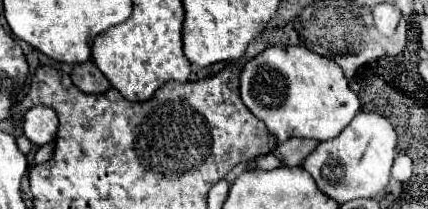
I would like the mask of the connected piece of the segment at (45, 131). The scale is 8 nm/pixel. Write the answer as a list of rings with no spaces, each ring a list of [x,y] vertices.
[[[34,106],[24,116],[24,136],[34,148],[40,148],[54,140],[58,128],[56,112],[48,106]]]

